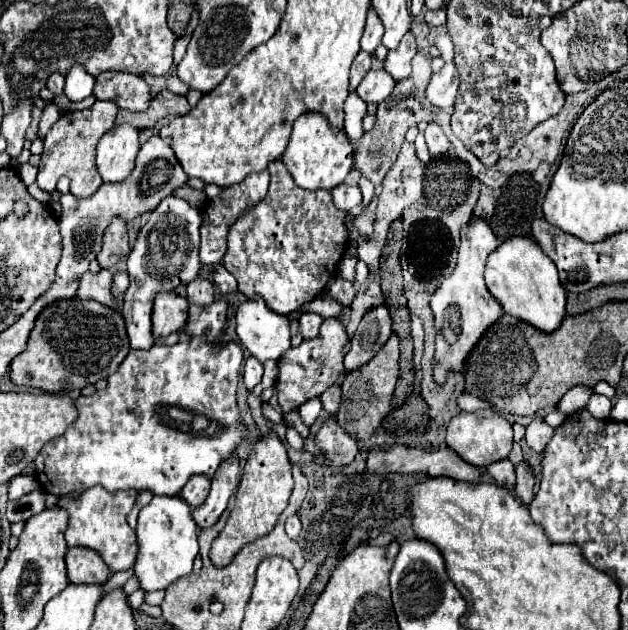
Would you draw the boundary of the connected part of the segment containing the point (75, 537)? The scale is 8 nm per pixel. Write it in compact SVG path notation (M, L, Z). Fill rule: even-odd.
M91 486L87 488L77 500L61 498L57 506L67 508L69 512L69 526L65 530L67 546L83 546L97 550L101 558L109 564L111 572L117 570L129 570L137 556L137 542L135 542L135 530L127 524L127 514L135 506L137 492L135 490L119 490L119 492L107 492L103 486Z

